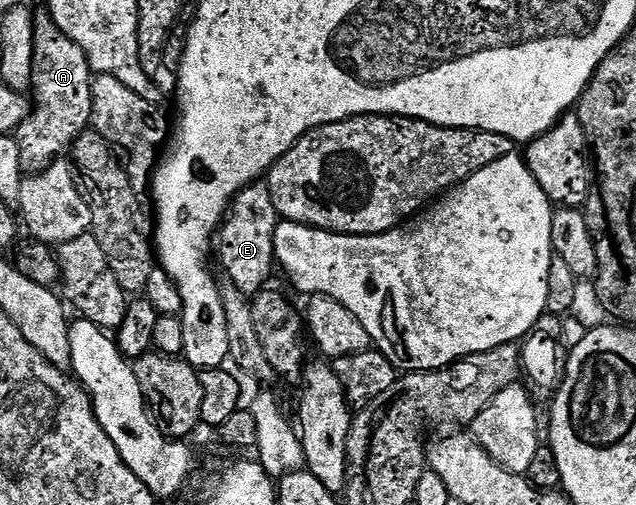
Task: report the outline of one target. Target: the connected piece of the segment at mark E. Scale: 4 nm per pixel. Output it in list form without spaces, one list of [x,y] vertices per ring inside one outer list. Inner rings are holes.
[[[260,180],[235,194],[227,216],[217,231],[217,258],[227,269],[226,281],[245,295],[254,296],[268,285],[271,269],[276,269],[275,233],[280,224],[266,181]]]

